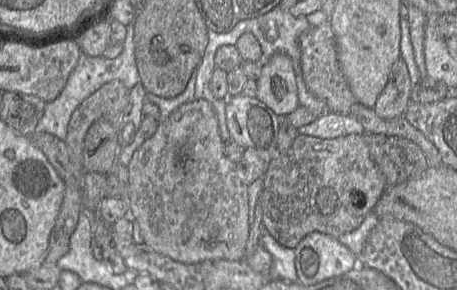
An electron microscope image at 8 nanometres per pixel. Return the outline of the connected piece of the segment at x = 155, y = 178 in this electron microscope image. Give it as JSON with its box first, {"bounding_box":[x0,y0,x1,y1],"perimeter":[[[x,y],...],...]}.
{"bounding_box":[127,99,250,264],"perimeter":[[[193,99],[179,106],[159,123],[154,135],[134,151],[127,169],[128,209],[139,224],[144,244],[186,264],[208,259],[238,261],[245,258],[250,231],[248,185],[240,179],[236,163],[224,153],[224,141],[211,102]]]}

